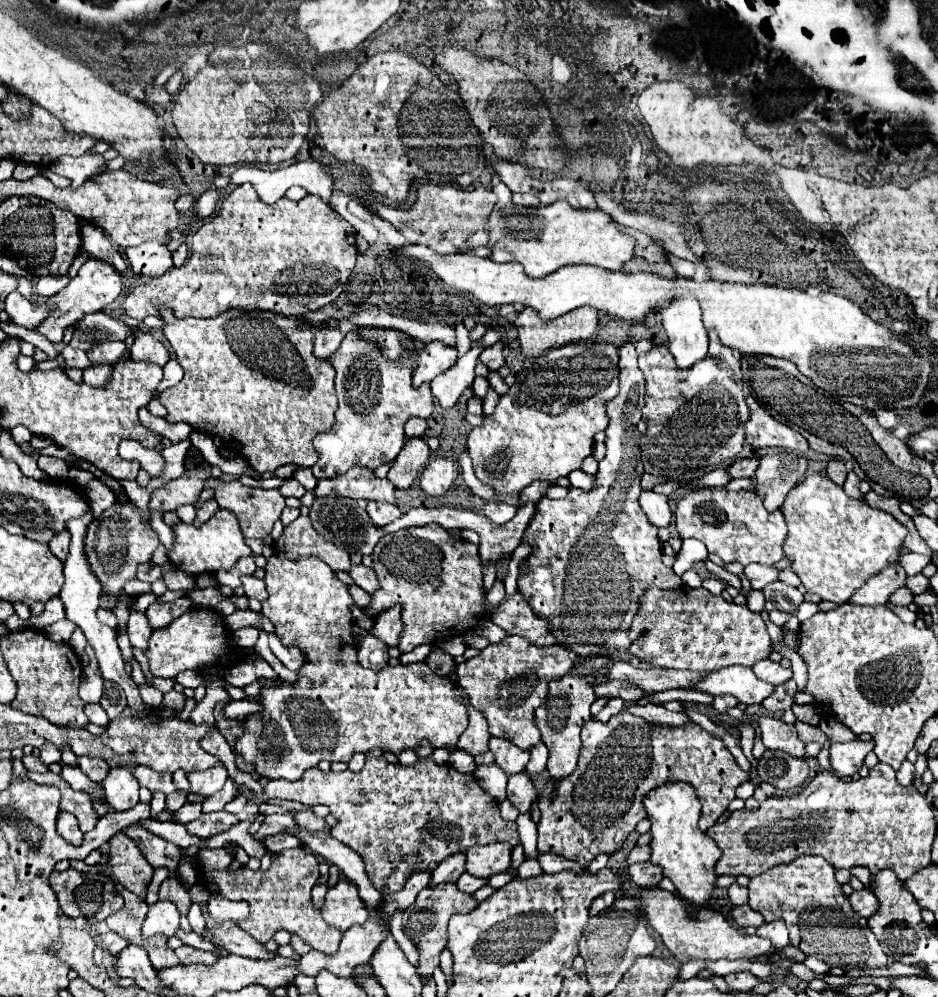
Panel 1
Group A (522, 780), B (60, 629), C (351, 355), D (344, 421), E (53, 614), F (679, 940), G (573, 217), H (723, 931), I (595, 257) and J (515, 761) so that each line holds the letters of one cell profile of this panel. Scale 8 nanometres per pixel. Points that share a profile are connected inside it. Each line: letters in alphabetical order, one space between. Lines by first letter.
A
B
C D
E
F H
G I
J

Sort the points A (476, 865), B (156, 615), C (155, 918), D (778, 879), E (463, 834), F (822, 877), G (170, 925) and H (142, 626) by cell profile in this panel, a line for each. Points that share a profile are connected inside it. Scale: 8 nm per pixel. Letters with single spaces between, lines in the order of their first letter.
A
B
C G
D F
E
H

